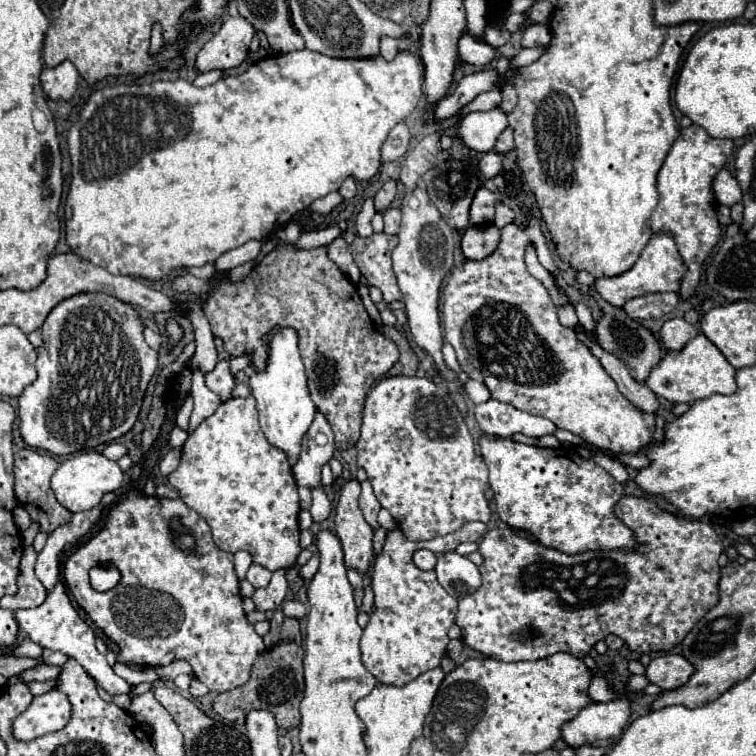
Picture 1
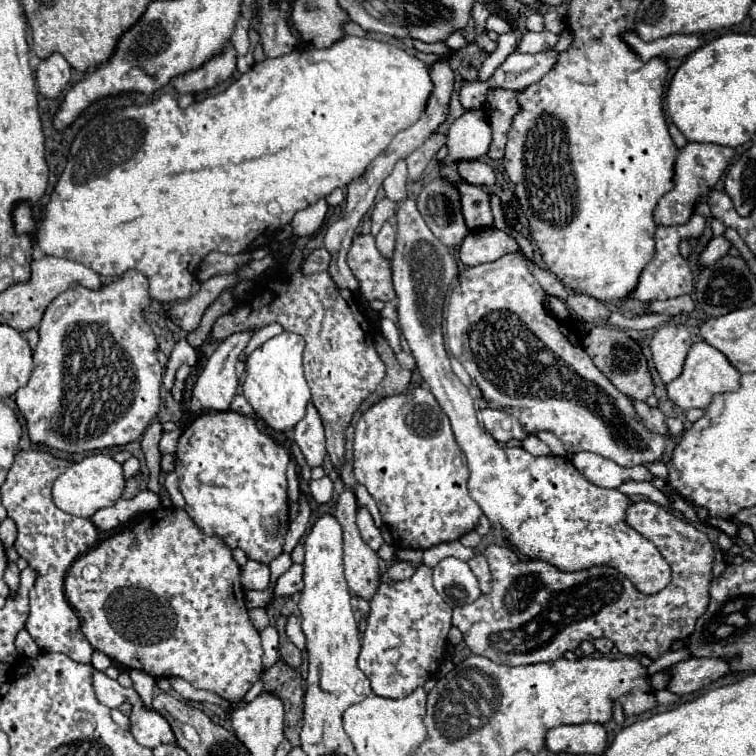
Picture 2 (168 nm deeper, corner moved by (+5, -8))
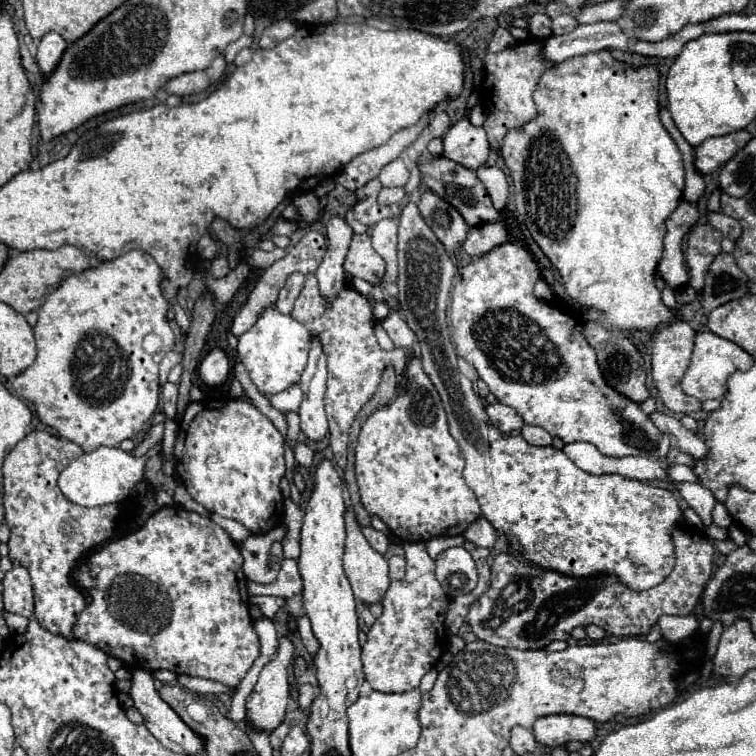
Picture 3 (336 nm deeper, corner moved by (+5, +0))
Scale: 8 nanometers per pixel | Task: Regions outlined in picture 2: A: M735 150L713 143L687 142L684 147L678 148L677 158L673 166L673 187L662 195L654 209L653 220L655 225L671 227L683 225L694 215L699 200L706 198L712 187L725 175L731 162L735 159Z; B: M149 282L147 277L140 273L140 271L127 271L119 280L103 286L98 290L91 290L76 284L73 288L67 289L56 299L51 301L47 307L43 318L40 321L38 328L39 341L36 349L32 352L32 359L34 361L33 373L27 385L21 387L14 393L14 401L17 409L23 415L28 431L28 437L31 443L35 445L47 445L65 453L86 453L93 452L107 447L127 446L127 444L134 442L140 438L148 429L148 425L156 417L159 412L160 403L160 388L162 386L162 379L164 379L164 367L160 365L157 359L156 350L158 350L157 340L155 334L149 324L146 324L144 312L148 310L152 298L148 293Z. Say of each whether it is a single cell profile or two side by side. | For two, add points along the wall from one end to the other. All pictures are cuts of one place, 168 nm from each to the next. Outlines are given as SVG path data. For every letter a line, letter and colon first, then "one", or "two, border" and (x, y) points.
A: one
B: one

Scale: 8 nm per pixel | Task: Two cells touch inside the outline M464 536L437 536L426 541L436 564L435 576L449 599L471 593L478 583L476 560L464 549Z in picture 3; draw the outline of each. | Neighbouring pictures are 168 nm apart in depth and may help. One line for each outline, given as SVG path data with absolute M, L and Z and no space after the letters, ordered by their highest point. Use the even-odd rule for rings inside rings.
M437 536L426 541L427 552L432 560L436 559L442 551L450 549L450 547L463 546L464 536Z
M462 546L445 549L434 559L435 576L449 599L471 593L478 583L476 560Z

